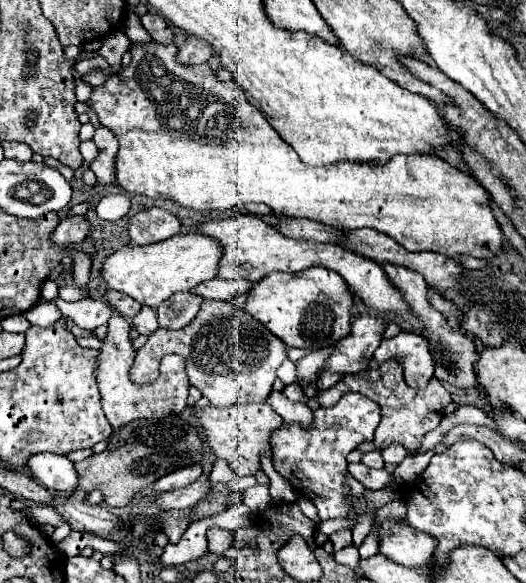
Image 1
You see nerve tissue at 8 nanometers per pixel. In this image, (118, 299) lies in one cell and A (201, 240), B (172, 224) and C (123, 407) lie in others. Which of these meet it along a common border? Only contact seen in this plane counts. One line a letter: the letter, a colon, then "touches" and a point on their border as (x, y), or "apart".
A: touches (126, 295)
B: apart
C: touches (122, 315)

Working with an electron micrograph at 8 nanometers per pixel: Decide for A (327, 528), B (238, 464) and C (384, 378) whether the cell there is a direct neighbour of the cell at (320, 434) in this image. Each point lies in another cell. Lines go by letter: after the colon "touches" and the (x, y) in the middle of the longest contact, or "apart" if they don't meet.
A: touches (333, 518)
B: touches (271, 433)
C: touches (368, 399)

